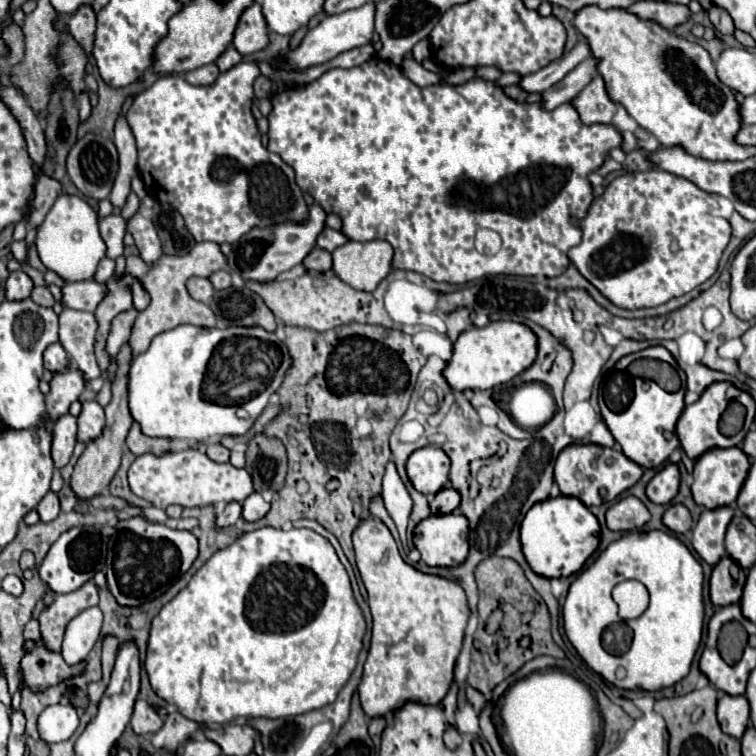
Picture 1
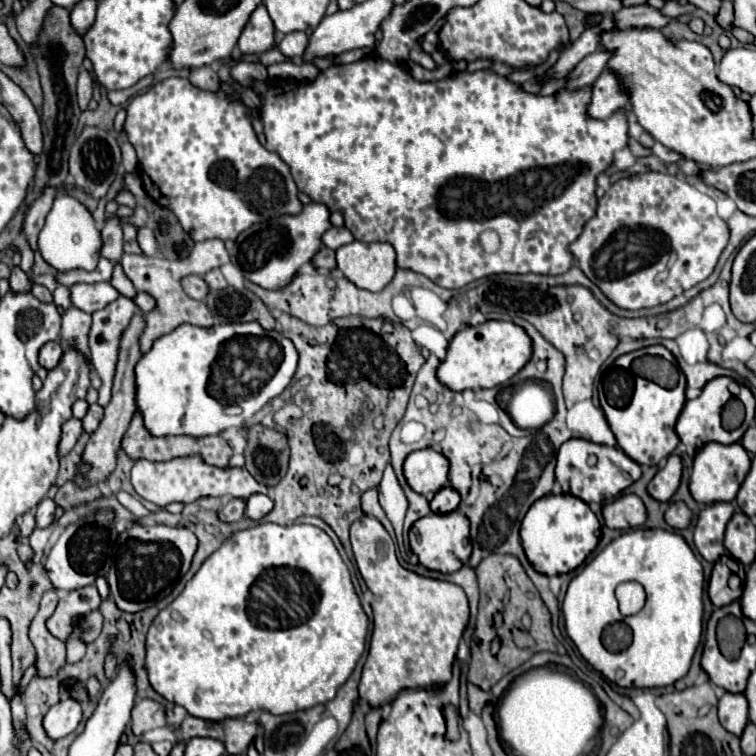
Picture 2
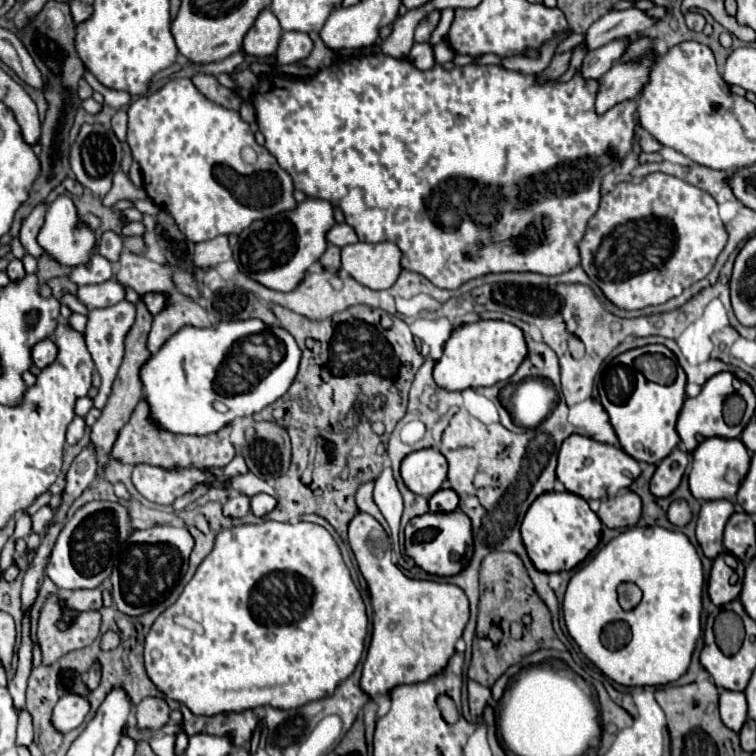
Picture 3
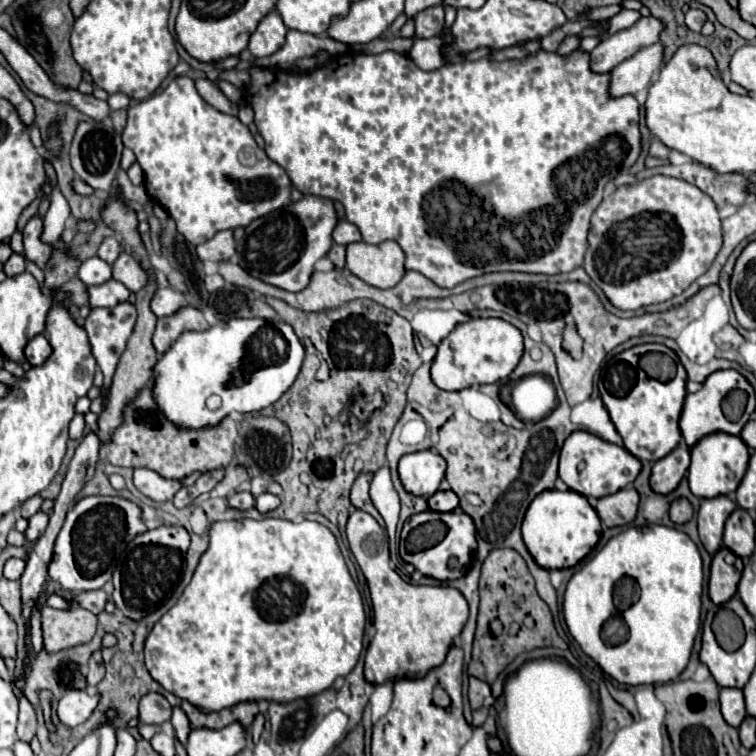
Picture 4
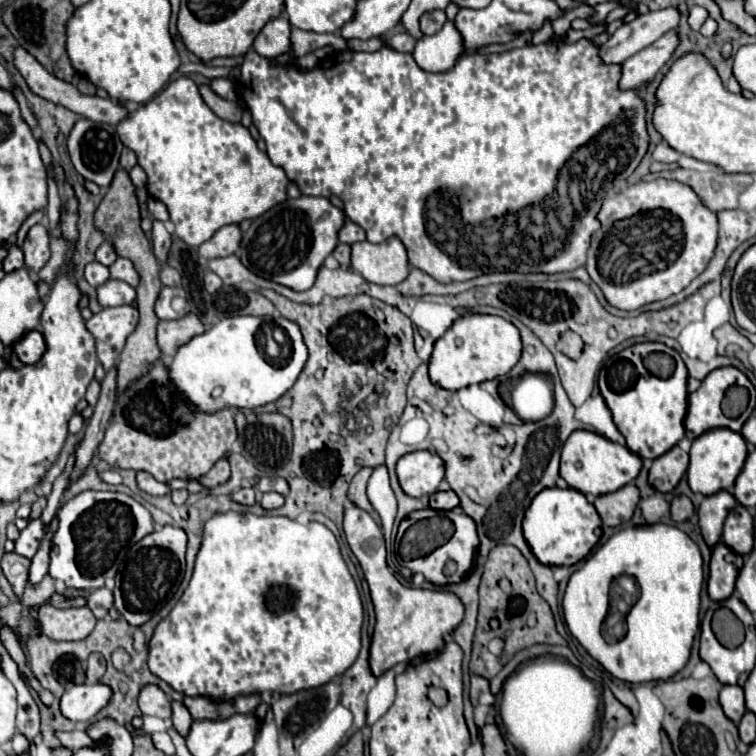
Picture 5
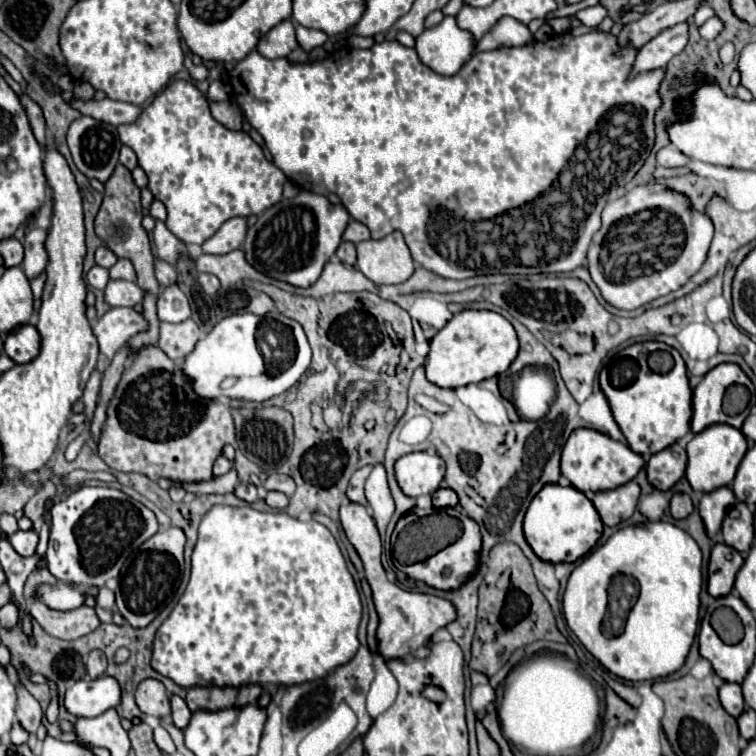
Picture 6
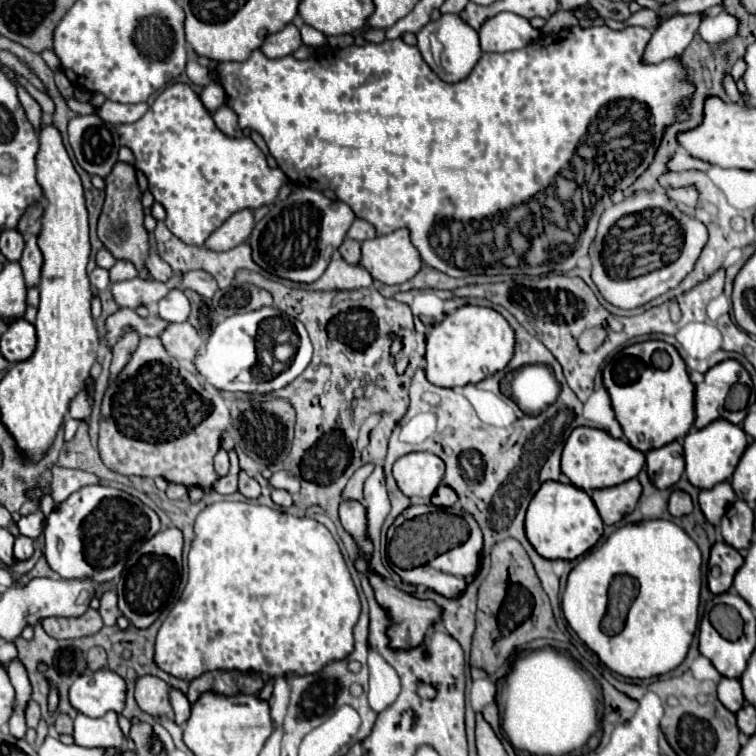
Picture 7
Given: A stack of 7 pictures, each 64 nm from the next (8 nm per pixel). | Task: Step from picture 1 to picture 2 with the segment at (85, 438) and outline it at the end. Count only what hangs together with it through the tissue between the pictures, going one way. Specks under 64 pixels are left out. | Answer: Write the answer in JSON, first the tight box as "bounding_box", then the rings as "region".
{"bounding_box":[82,404,104,434],"region":[[[90,404],[86,416],[82,418],[82,428],[84,428],[84,432],[92,434],[92,432],[98,428],[98,424],[100,424],[102,414],[104,414],[104,408],[102,408],[100,404]]]}

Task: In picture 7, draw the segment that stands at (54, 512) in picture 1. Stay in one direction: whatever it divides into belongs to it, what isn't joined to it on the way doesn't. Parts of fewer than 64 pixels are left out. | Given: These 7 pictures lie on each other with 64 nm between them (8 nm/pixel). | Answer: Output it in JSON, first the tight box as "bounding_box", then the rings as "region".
{"bounding_box":[14,534,34,560],"region":[[[22,534],[16,536],[16,540],[14,540],[14,556],[18,560],[26,560],[26,558],[32,556],[32,552],[34,552],[34,540],[28,538],[28,536],[22,536]]]}

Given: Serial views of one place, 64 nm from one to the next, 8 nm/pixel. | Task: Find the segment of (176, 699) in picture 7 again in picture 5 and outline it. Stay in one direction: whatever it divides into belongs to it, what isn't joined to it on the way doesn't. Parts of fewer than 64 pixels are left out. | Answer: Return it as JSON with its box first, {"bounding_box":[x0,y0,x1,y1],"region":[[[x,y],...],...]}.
{"bounding_box":[172,702,192,736],"region":[[[172,702],[172,722],[174,722],[174,728],[178,730],[180,736],[186,736],[190,732],[192,718],[182,702]]]}

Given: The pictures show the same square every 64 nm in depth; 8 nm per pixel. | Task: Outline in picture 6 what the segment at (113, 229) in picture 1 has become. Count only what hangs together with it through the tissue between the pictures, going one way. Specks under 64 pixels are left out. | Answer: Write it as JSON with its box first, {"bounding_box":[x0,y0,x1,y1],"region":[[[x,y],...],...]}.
{"bounding_box":[96,246,118,268],"region":[[[100,246],[100,248],[96,250],[96,264],[98,264],[98,266],[110,268],[110,266],[112,266],[116,260],[118,260],[118,258],[116,258],[116,254],[114,254],[110,248]]]}

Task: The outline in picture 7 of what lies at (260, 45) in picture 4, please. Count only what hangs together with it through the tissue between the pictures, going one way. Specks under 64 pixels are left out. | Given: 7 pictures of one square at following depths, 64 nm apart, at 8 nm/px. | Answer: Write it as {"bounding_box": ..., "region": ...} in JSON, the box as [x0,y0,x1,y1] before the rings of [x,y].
{"bounding_box":[260,24,302,58],"region":[[[286,24],[282,30],[268,36],[264,40],[264,44],[260,46],[260,50],[268,58],[282,58],[282,56],[288,56],[294,50],[298,50],[300,44],[302,44],[302,40],[300,40],[298,28],[294,24]]]}

